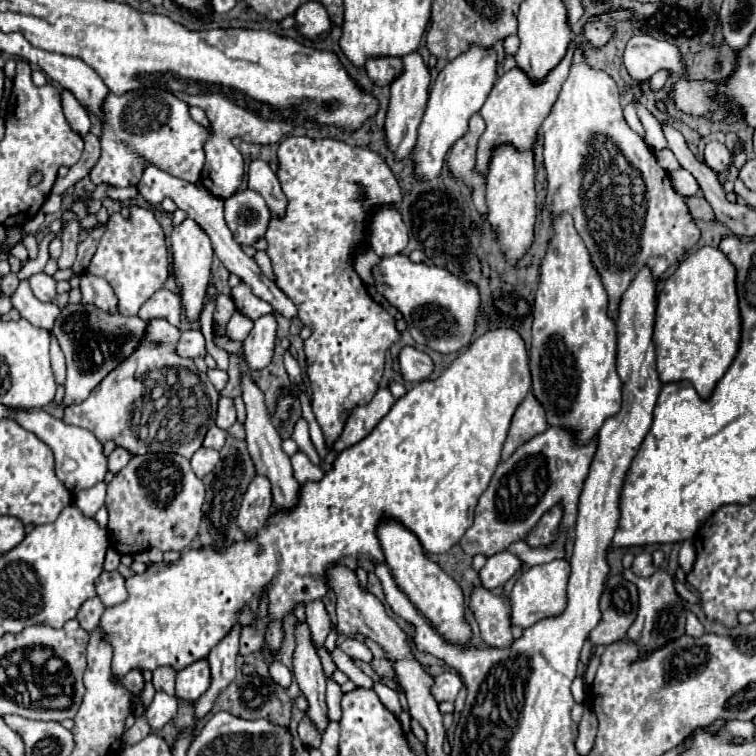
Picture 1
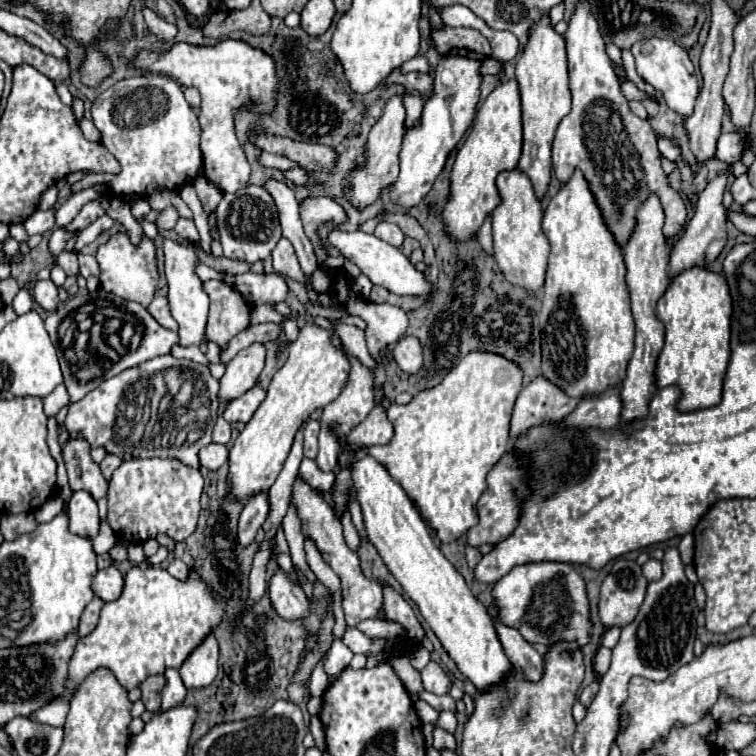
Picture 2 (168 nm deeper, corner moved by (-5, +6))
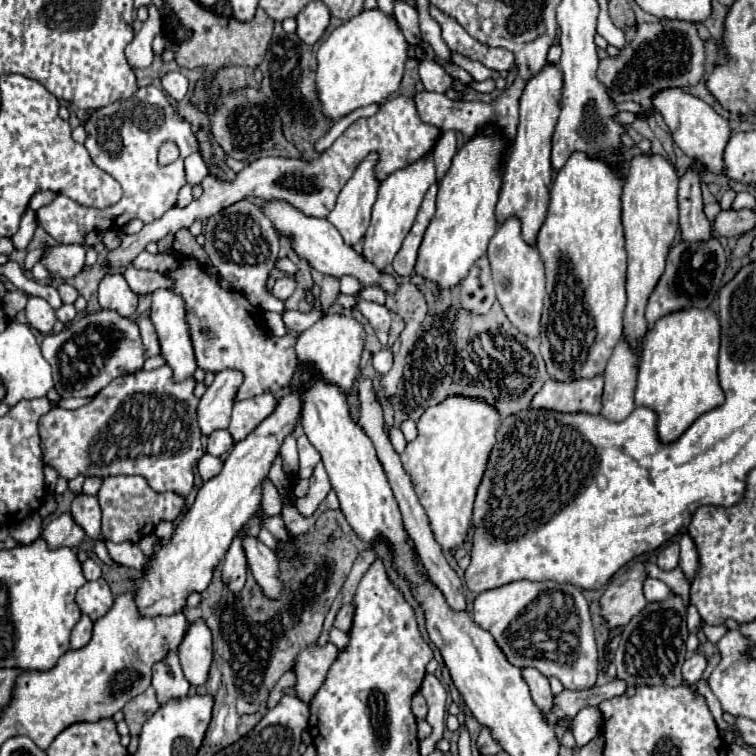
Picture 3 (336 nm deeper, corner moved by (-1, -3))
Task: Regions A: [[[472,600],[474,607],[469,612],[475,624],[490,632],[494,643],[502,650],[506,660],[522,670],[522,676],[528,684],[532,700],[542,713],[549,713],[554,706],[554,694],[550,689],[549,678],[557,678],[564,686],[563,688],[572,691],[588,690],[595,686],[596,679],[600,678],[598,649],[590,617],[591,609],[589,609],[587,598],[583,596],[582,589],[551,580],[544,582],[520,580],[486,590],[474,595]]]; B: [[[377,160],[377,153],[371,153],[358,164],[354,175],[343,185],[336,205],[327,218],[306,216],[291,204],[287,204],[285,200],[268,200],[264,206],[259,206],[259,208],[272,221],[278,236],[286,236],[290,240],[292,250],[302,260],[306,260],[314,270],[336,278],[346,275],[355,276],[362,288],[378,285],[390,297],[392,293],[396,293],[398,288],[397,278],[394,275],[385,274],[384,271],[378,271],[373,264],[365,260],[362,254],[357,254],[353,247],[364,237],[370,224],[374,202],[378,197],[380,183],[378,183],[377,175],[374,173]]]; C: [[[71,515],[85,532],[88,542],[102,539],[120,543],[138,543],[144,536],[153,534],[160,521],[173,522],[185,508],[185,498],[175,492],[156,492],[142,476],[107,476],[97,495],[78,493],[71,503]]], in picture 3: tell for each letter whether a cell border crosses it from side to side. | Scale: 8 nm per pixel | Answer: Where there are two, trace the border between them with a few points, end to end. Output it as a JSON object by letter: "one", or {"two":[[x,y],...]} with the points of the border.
{"A":{"two":[[520,668],[533,667],[548,678]]},"B":{"two":[[327,218],[341,237],[352,246]]},"C":{"two":[[97,495],[100,509],[101,538]]}}

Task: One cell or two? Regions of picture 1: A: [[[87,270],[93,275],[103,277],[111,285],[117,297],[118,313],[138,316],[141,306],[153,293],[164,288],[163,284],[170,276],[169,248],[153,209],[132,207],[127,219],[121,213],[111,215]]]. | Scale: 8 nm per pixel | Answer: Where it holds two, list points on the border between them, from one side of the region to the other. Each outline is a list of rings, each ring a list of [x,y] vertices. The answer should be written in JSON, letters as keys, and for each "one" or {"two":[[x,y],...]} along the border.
{"A":"one"}

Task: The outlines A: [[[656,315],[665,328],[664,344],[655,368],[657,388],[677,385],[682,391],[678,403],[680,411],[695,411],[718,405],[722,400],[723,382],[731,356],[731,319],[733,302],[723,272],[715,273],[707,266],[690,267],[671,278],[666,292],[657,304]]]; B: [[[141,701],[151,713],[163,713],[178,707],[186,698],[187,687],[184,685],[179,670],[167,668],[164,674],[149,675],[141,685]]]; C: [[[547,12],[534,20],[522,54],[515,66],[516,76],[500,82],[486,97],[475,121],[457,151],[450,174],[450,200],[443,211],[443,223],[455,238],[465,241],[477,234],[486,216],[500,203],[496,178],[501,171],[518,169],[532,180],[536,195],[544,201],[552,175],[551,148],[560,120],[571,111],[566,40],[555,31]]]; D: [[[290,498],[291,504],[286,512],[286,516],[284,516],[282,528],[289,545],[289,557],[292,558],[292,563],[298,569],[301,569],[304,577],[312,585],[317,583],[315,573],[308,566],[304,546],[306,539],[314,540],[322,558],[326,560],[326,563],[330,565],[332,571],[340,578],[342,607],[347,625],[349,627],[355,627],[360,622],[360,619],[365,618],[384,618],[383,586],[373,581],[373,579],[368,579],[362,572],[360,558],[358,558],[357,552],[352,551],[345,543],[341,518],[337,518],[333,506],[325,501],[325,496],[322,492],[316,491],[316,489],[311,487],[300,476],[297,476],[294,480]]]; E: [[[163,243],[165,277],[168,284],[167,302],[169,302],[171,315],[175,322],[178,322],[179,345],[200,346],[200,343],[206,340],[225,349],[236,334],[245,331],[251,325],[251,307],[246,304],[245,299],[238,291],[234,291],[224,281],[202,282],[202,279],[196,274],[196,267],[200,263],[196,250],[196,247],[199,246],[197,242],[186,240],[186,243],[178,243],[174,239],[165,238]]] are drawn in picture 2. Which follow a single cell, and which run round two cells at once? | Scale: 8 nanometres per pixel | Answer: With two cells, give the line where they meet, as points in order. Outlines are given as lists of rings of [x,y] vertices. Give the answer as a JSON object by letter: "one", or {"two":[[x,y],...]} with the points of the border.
{"A":"one","B":{"two":[[164,674],[165,684],[161,689],[158,712]]},"C":{"two":[[515,78],[520,95],[522,123],[522,145],[517,165]]},"D":{"two":[[290,504],[296,511],[300,521],[300,532],[305,539]]},"E":{"two":[[203,282],[202,288],[209,298],[204,327],[205,339]]}}

